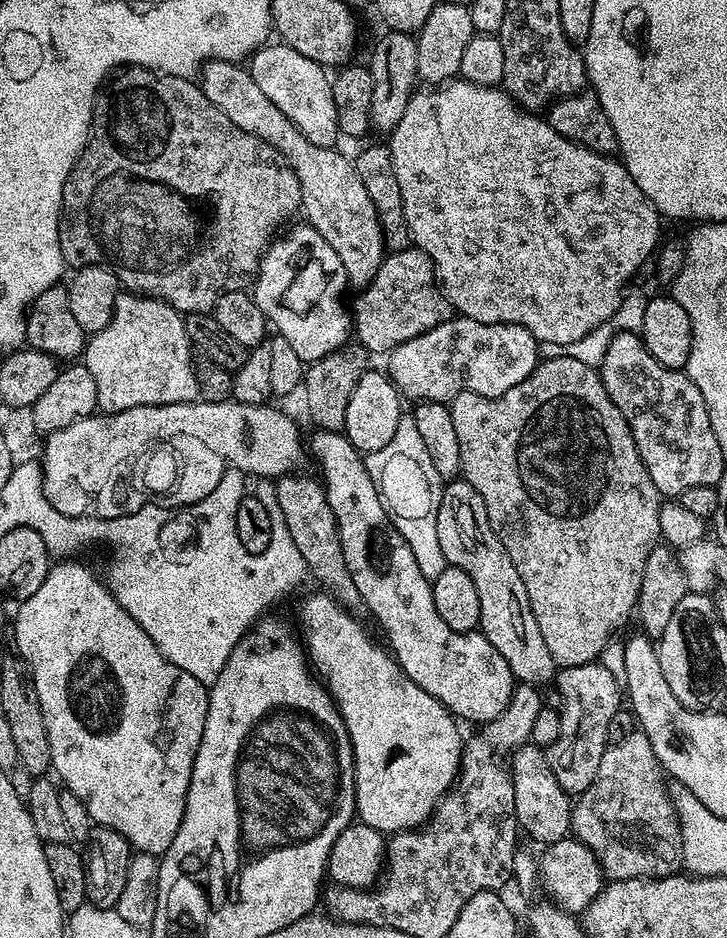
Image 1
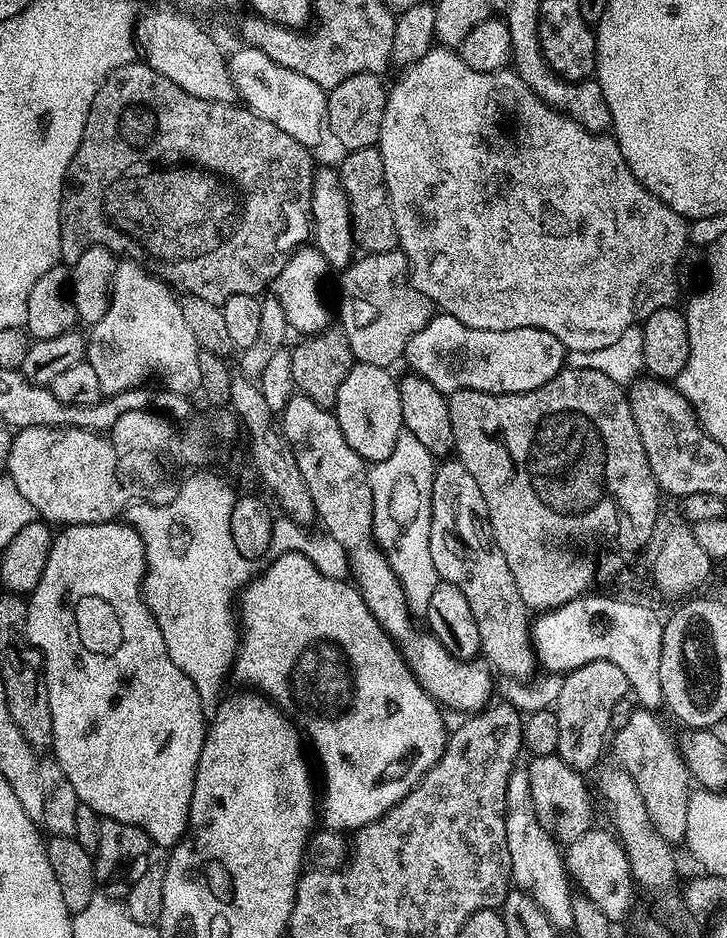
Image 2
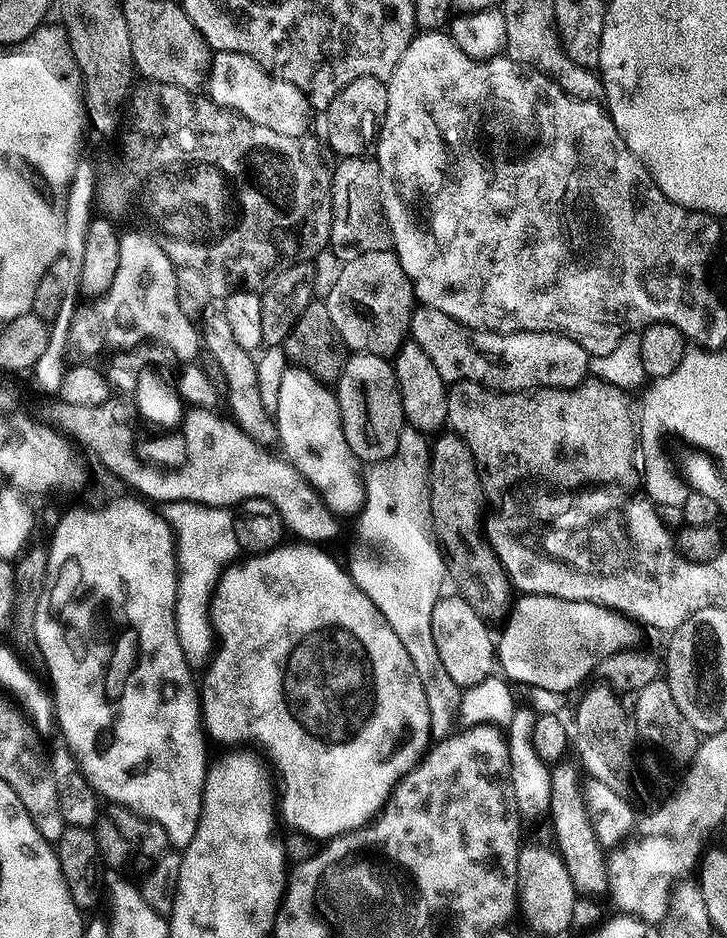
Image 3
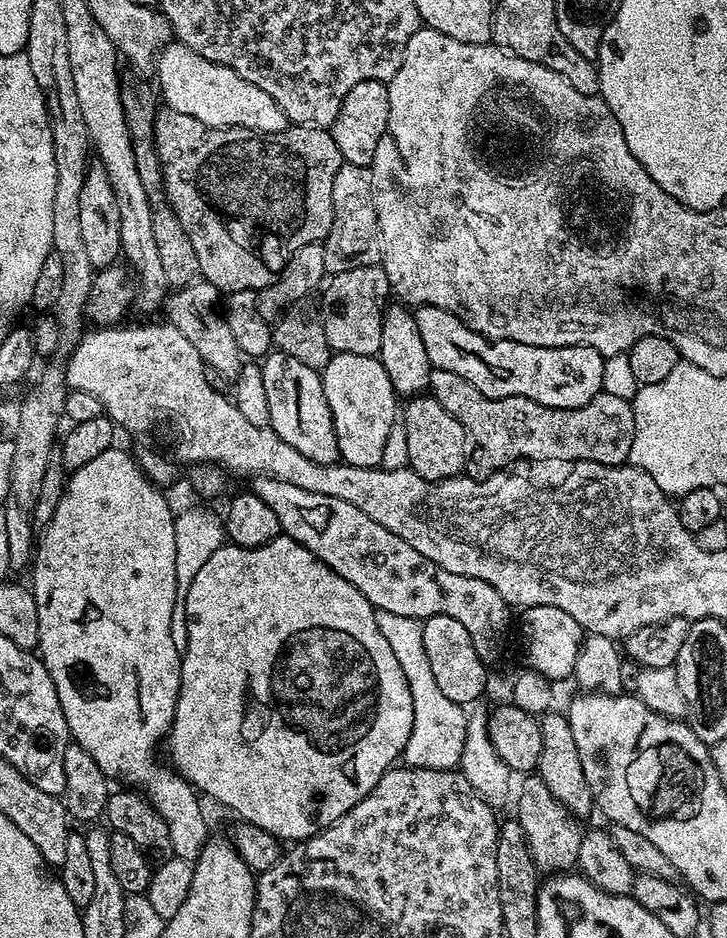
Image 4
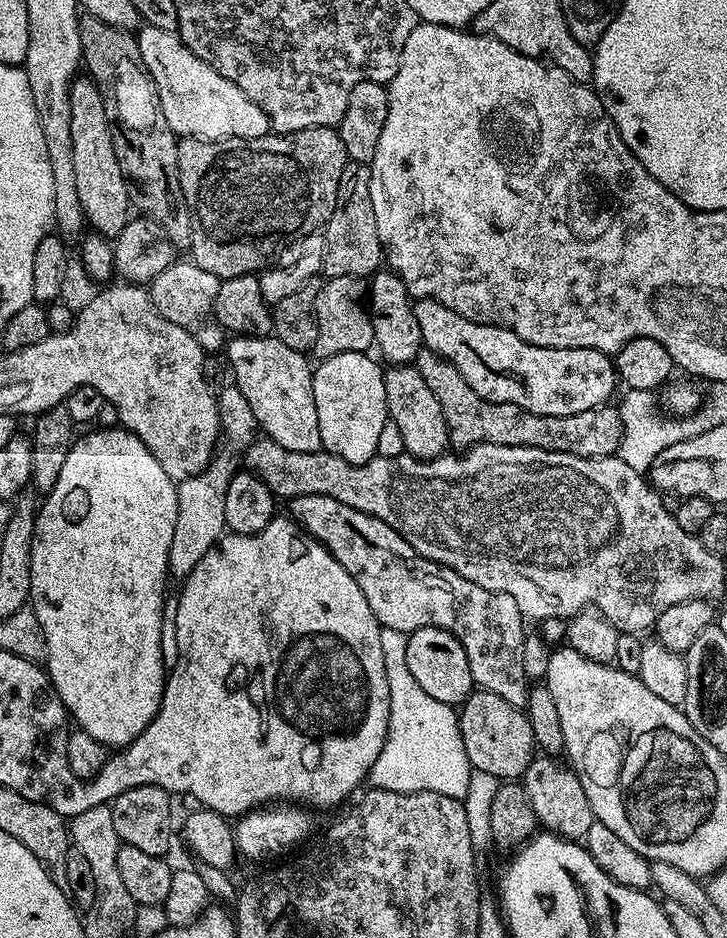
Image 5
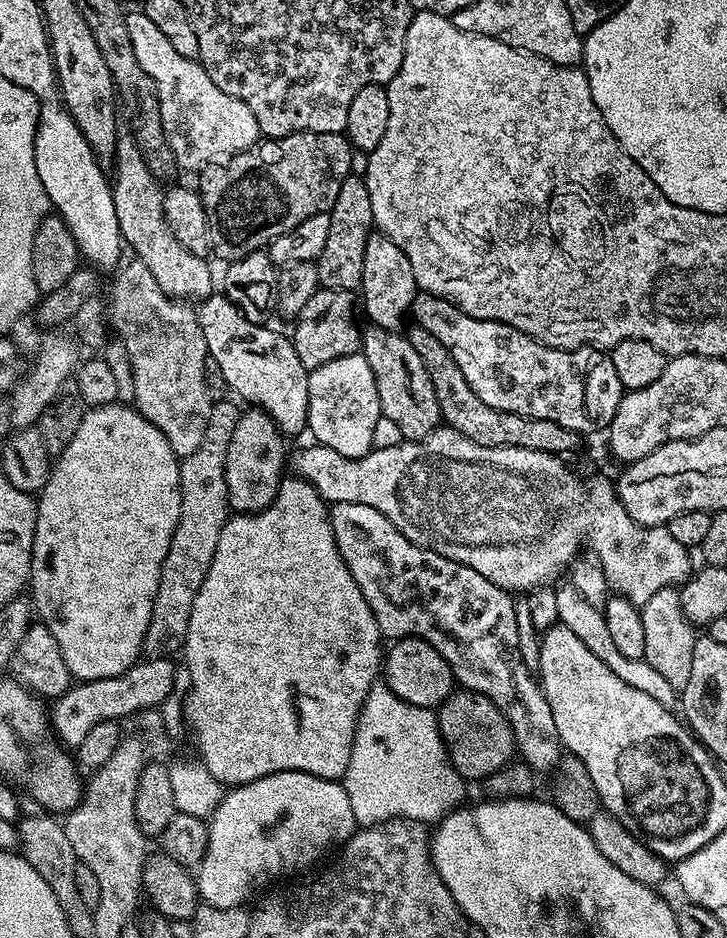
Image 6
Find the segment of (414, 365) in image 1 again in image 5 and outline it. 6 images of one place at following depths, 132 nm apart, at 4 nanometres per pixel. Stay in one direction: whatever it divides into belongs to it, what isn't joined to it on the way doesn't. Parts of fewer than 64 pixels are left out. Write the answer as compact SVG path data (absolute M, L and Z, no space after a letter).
M416 300L412 305L414 318L418 318L418 330L422 330L424 347L446 358L466 378L474 391L491 404L516 404L539 416L569 416L582 410L607 405L612 391L618 388L618 377L613 357L593 348L543 348L527 344L509 328L493 324L479 324L470 318L462 318L450 306L437 300Z

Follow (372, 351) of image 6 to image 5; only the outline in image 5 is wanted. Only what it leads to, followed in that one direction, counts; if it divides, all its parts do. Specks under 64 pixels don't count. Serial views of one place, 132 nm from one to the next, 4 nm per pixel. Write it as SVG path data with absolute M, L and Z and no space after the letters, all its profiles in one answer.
M392 366L385 371L386 402L391 420L398 422L398 431L402 433L404 451L416 460L434 460L449 451L448 427L446 418L442 418L442 406L438 406L438 398L422 374L418 374L415 366Z

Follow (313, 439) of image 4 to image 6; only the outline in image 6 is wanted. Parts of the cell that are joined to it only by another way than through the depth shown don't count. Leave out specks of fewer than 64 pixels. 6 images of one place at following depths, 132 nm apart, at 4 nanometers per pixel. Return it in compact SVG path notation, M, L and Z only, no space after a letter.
M226 294L205 296L203 300L199 301L196 320L200 324L200 332L208 347L208 355L214 358L214 362L218 362L229 389L241 401L248 400L244 402L270 414L270 418L285 437L291 438L295 432L303 433L308 426L309 369L302 366L291 339L285 333L283 336L282 333L275 332L272 326L255 324L247 320L238 310L238 306L234 302L230 302L230 298Z

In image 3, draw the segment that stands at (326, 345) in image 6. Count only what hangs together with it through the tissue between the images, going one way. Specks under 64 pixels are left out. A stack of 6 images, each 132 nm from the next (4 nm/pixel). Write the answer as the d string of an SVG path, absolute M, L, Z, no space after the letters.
M373 250L343 265L332 289L326 295L330 322L342 338L344 347L353 353L365 352L385 358L395 357L396 351L409 339L412 327L414 297L412 283L402 270L395 251Z

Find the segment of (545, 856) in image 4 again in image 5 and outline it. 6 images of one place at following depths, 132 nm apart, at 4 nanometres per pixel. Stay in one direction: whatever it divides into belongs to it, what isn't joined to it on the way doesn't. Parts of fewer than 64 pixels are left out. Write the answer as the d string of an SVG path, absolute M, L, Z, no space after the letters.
M540 754L532 759L522 777L526 798L530 798L530 806L534 806L536 823L541 829L563 840L580 842L594 823L590 798L586 798L586 790L582 790L582 782L571 767L567 763L559 764L558 761L548 754Z

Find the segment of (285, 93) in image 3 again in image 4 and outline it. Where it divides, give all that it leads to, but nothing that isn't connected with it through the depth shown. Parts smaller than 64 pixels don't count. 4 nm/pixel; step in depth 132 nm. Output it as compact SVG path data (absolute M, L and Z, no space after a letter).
M170 42L160 53L160 59L154 69L160 75L160 92L164 95L163 103L182 114L198 118L211 128L248 128L251 132L271 134L283 132L289 127L288 115L280 108L266 90L258 90L246 78L226 66L202 58L190 50L183 42Z

